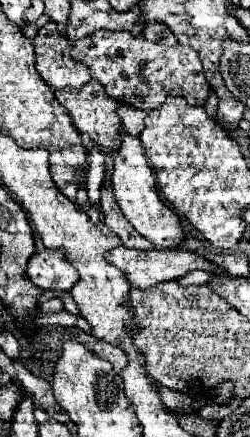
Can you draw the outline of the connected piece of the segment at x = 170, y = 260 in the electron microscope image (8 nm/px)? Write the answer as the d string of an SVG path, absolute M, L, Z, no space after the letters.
M120 244L120 246L110 248L106 252L106 260L110 264L114 264L116 268L120 268L126 274L128 284L132 288L140 288L140 290L152 288L158 282L178 280L178 278L182 278L184 274L188 274L192 270L206 270L206 272L214 272L218 276L224 276L226 274L222 268L216 268L204 256L194 254L194 252L188 252L188 250L182 250L182 248L178 248L178 250L150 250L150 252L140 252L140 250L130 250L130 248L126 248L126 246Z

